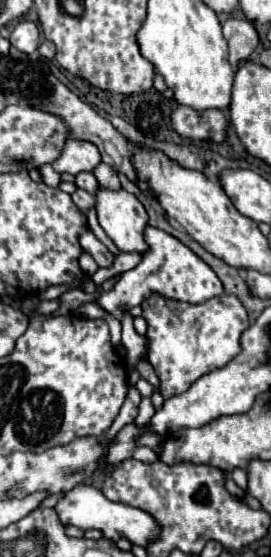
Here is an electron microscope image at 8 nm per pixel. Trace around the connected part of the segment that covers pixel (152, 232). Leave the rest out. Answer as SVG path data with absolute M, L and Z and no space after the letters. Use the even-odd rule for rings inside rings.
M146 227L144 239L150 245L150 249L142 255L142 261L134 269L122 273L118 283L114 285L114 289L102 293L98 299L98 305L102 305L108 313L112 313L116 319L120 319L122 345L128 353L126 355L128 365L132 365L132 367L136 365L140 355L146 351L146 341L140 341L140 335L132 327L132 317L122 313L122 307L140 305L148 297L148 293L152 293L152 291L156 291L164 297L188 301L188 303L202 303L202 301L208 301L208 299L224 293L224 287L222 287L220 279L216 277L216 273L198 255L194 255L186 245L182 245L176 237L172 237L166 231L160 231L156 227Z

